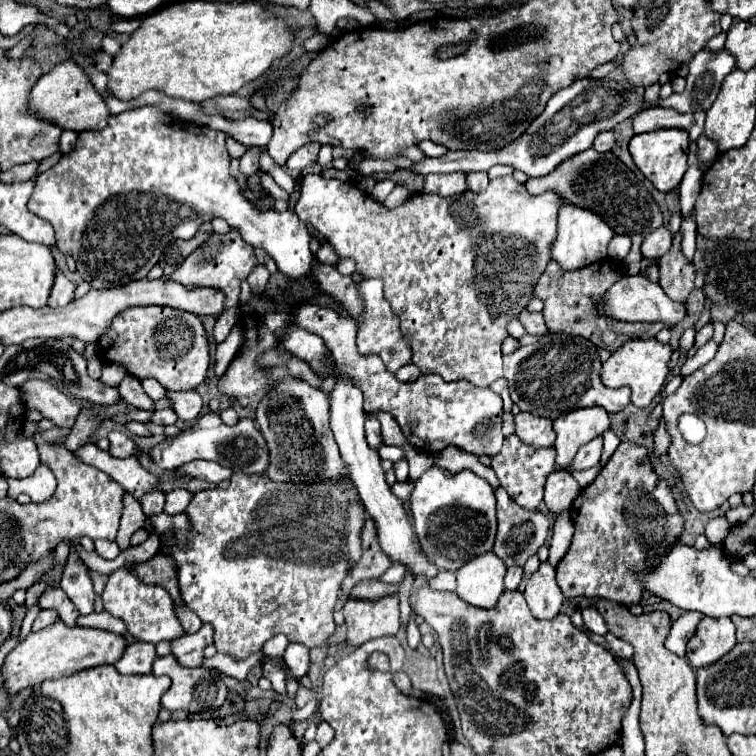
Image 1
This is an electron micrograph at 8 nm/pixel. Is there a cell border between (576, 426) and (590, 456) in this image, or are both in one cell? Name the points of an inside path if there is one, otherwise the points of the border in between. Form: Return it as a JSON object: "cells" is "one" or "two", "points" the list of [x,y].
{"cells":"two","points":[[575,456],[581,449],[581,446],[590,442],[593,438],[603,435]]}

